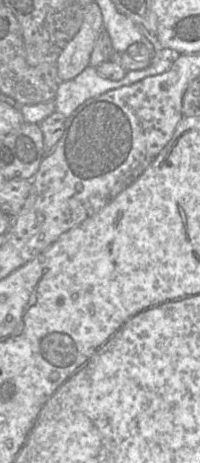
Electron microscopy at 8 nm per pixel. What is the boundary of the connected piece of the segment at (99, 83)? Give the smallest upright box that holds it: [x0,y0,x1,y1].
[54,65,159,118]

